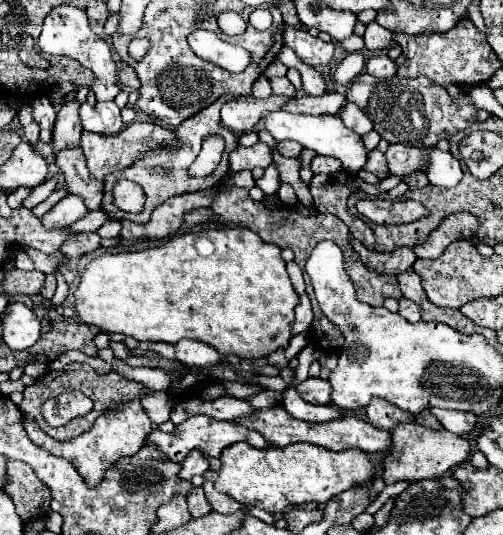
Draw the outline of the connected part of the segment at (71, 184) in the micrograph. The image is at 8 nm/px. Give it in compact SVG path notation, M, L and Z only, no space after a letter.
M76 147L74 151L60 153L60 157L56 157L56 165L64 173L66 191L70 195L82 197L84 203L86 203L86 207L90 211L92 209L100 209L100 201L102 201L102 181L94 179L88 173L84 155L82 155L82 149Z

